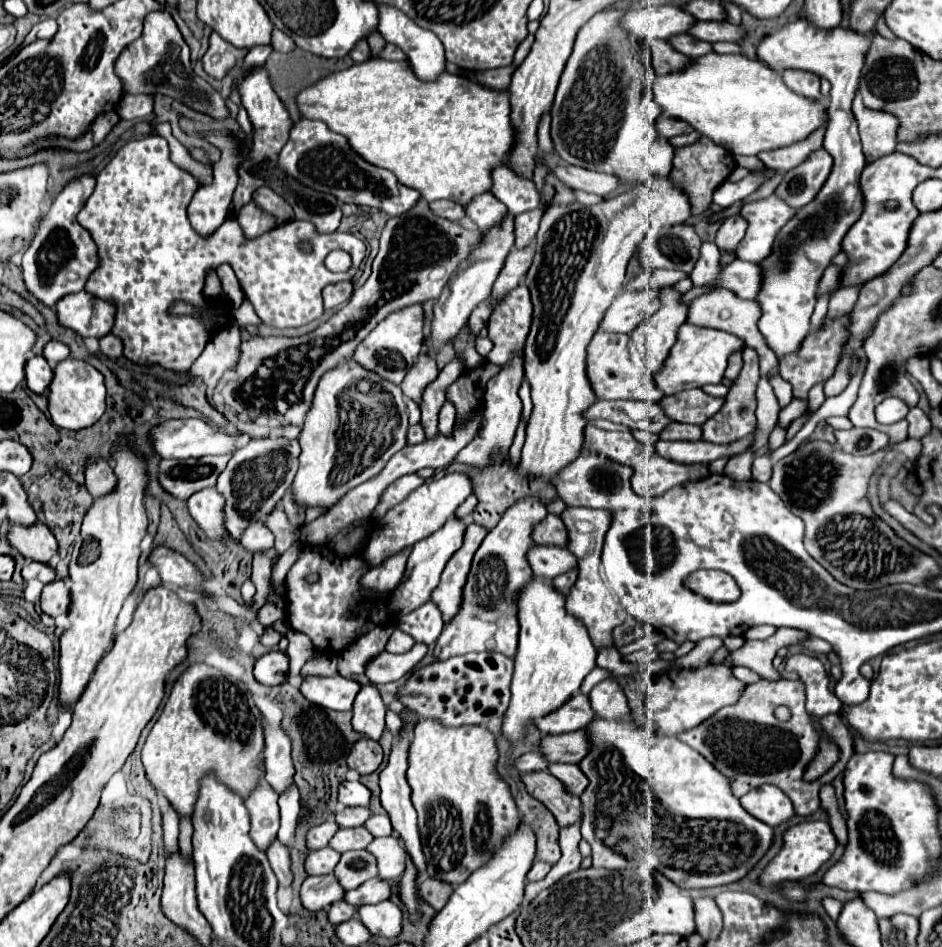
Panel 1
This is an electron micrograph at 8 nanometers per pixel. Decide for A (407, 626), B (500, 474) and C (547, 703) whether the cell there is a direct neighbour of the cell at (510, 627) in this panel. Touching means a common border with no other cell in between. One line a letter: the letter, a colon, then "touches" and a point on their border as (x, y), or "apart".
A: touches (440, 632)
B: touches (518, 502)
C: touches (517, 615)

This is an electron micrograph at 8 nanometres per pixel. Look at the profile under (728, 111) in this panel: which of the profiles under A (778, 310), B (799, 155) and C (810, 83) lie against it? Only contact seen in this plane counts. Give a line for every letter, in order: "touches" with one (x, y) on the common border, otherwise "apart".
A: touches (770, 66)
B: touches (792, 144)
C: touches (797, 91)

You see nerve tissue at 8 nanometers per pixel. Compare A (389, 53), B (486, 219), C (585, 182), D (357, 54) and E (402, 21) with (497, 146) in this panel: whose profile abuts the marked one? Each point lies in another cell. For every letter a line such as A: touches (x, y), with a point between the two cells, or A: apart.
A: touches (392, 60)
B: touches (477, 196)
C: apart
D: touches (362, 62)
E: touches (422, 78)

